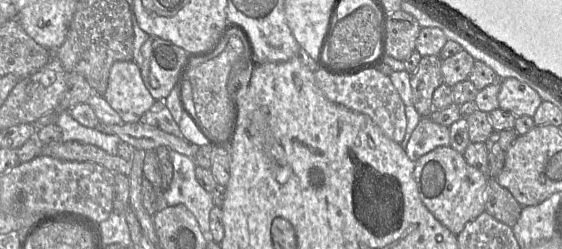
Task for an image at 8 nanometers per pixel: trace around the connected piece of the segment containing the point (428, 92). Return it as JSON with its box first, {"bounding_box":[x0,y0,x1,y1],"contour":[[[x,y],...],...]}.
{"bounding_box":[411,55,443,116],"contour":[[[439,55],[424,56],[411,74],[413,106],[421,116],[429,116],[433,111],[434,91],[443,83],[441,62]]]}

